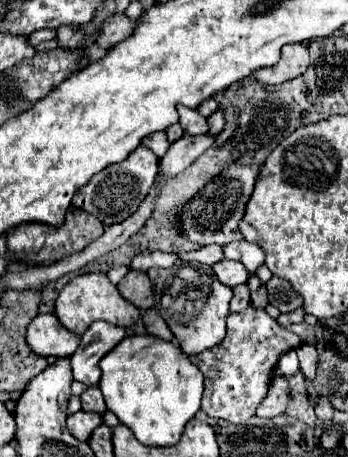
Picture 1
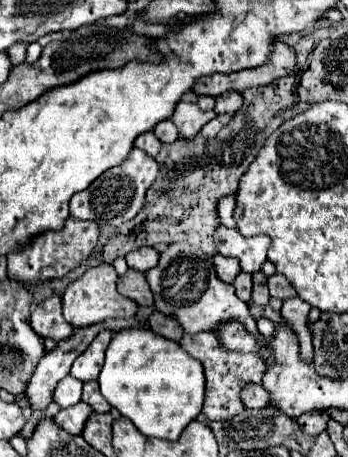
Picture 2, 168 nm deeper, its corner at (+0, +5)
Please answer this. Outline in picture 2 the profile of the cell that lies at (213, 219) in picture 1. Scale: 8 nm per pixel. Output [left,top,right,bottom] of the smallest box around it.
[219,195,235,227]

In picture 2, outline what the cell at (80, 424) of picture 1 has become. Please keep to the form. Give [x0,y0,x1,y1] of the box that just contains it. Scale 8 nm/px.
[53,401,93,435]

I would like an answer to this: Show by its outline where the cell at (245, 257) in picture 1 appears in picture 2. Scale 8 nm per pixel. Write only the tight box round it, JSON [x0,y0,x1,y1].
[215,225,271,273]

